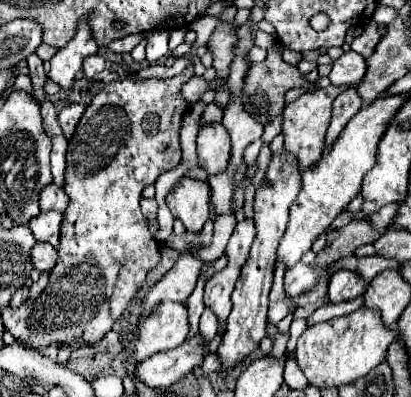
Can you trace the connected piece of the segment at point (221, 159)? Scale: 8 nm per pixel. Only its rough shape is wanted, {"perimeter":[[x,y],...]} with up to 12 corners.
{"perimeter":[[205,123],[197,135],[199,165],[219,173],[229,161],[229,131]]}

